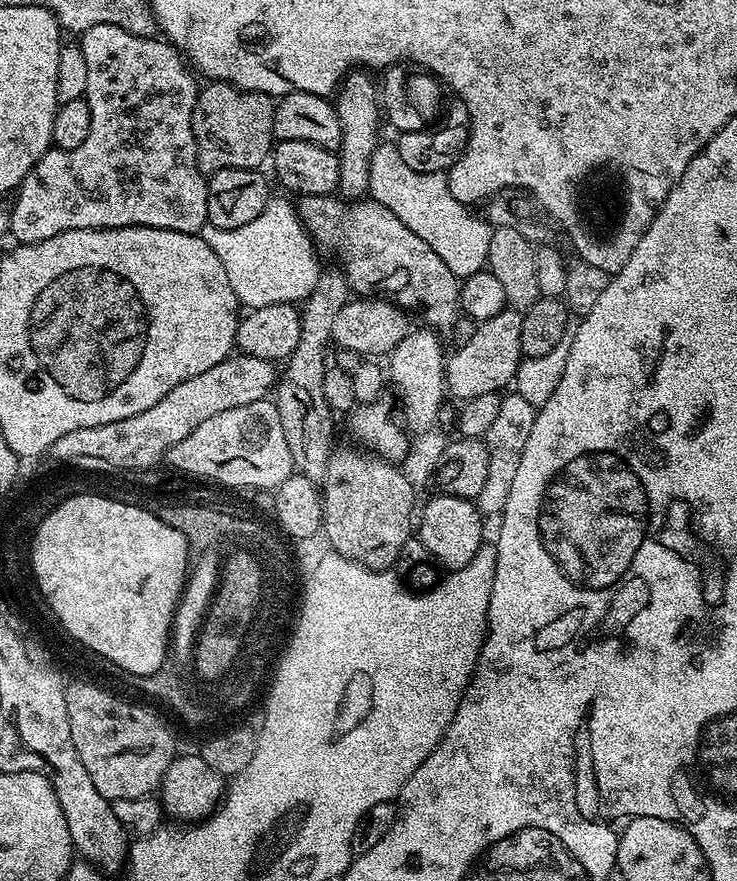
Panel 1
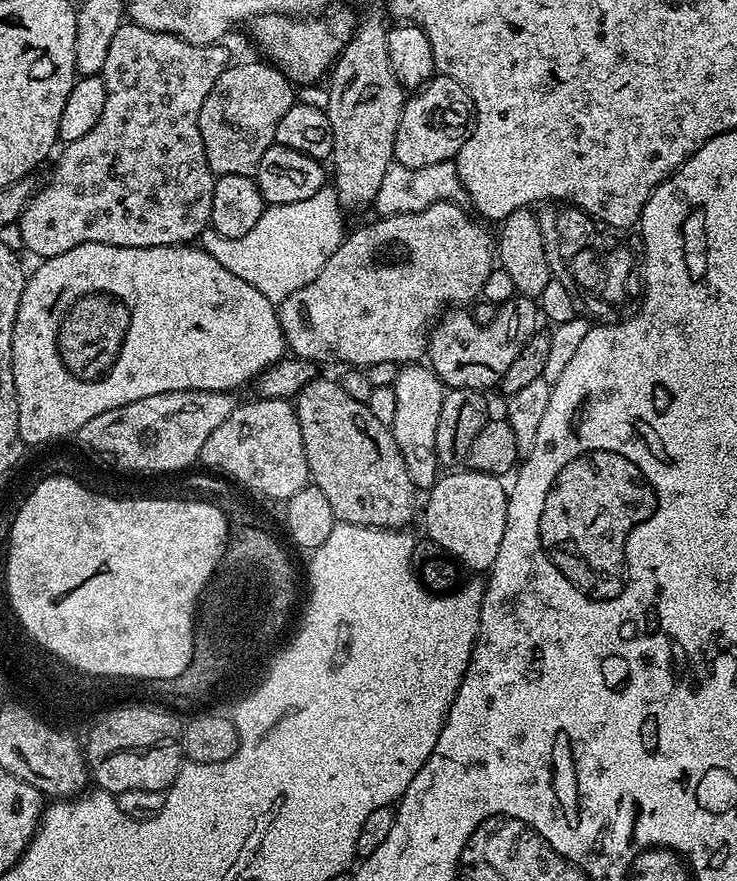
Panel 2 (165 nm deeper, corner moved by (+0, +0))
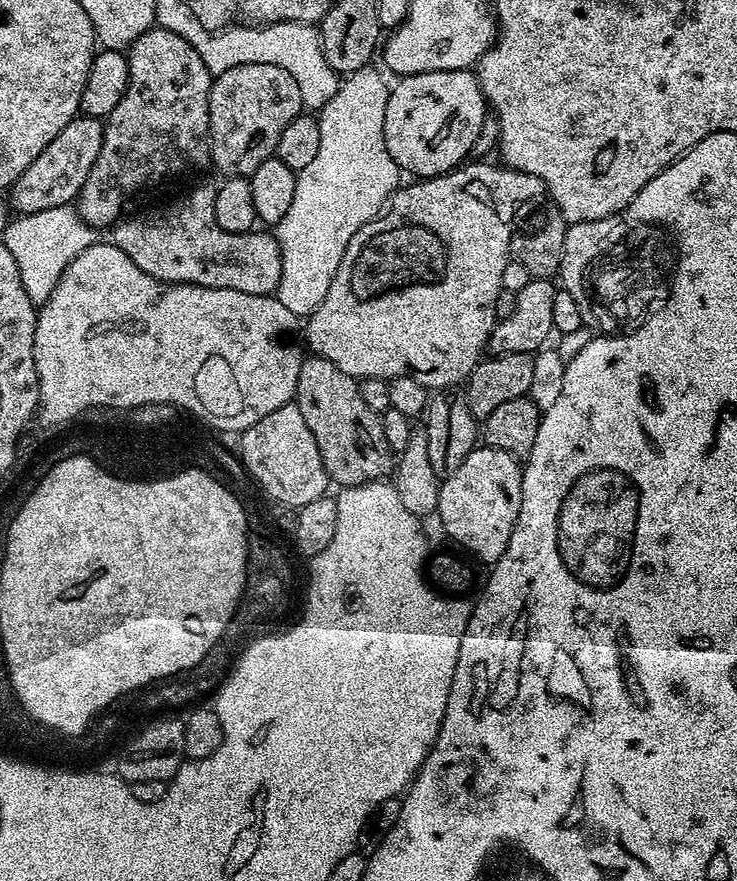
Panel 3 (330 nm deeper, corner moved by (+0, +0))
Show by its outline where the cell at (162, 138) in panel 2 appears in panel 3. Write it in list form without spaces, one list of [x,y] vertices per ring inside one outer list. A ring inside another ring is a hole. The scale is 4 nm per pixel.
[[[153,26],[126,52],[130,78],[126,94],[103,121],[102,150],[74,207],[93,230],[111,229],[131,196],[143,188],[184,176],[210,160],[210,90],[214,76],[185,38]]]

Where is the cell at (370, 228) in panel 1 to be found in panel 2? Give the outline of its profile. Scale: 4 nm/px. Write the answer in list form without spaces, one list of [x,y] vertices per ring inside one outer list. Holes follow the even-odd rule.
[[[512,297],[502,306],[502,318],[488,325],[476,324],[467,311],[448,310],[439,317],[428,338],[427,363],[437,378],[448,388],[475,388],[489,390],[503,381],[510,362],[520,355],[522,346],[531,336],[537,335],[538,304],[533,297]]]

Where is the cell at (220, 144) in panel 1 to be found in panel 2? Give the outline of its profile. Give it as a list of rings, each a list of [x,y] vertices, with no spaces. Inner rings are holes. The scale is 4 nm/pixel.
[[[236,64],[228,67],[214,82],[206,102],[202,102],[202,114],[198,114],[198,130],[202,130],[202,142],[206,146],[206,162],[216,176],[242,174],[252,176],[262,154],[276,143],[278,121],[290,106],[297,103],[297,89],[274,64]]]

